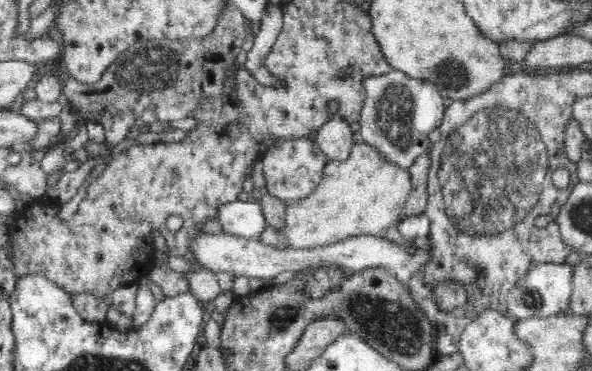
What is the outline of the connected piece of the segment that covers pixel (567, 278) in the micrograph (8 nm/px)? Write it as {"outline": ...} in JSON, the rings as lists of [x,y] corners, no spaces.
{"outline":[[[542,263],[533,266],[508,292],[508,315],[518,321],[536,316],[541,318],[550,317],[562,312],[567,312],[568,303],[570,303],[573,291],[572,282],[574,277],[575,265],[570,265],[570,263]]]}

